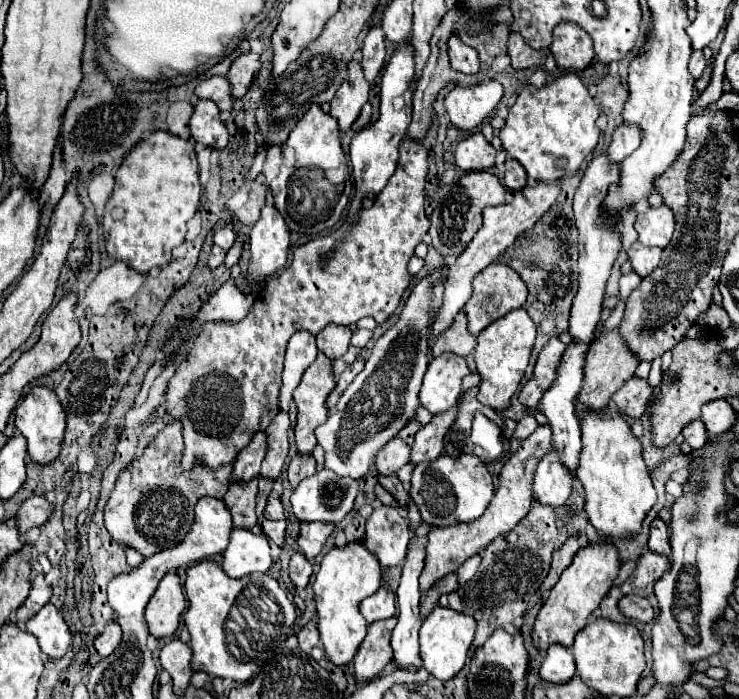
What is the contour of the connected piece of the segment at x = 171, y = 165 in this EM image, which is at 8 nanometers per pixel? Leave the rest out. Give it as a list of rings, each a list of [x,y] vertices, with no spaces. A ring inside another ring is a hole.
[[[155,131],[151,137],[139,141],[133,151],[125,157],[123,165],[115,173],[115,191],[105,205],[101,219],[103,231],[107,235],[105,249],[109,259],[123,261],[137,273],[147,273],[151,267],[161,267],[171,261],[171,249],[185,241],[187,221],[195,215],[201,197],[199,167],[193,143],[179,139],[167,131]]]

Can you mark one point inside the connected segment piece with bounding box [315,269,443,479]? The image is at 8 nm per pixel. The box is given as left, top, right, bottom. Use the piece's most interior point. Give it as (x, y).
(377, 405)

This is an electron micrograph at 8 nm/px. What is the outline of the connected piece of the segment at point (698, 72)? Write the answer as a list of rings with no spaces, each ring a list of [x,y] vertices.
[[[695,51],[695,53],[691,55],[691,61],[689,61],[689,73],[691,73],[695,79],[699,79],[699,77],[703,75],[705,65],[707,65],[707,61],[705,61],[705,57],[703,57],[703,51]]]

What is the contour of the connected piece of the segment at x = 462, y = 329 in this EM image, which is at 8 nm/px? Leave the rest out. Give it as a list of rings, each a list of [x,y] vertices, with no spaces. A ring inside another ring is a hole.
[[[463,311],[457,313],[453,325],[443,335],[439,335],[431,347],[433,357],[439,357],[441,353],[447,353],[447,351],[461,355],[461,357],[467,357],[473,349],[475,349],[475,335],[469,333],[467,315]]]

